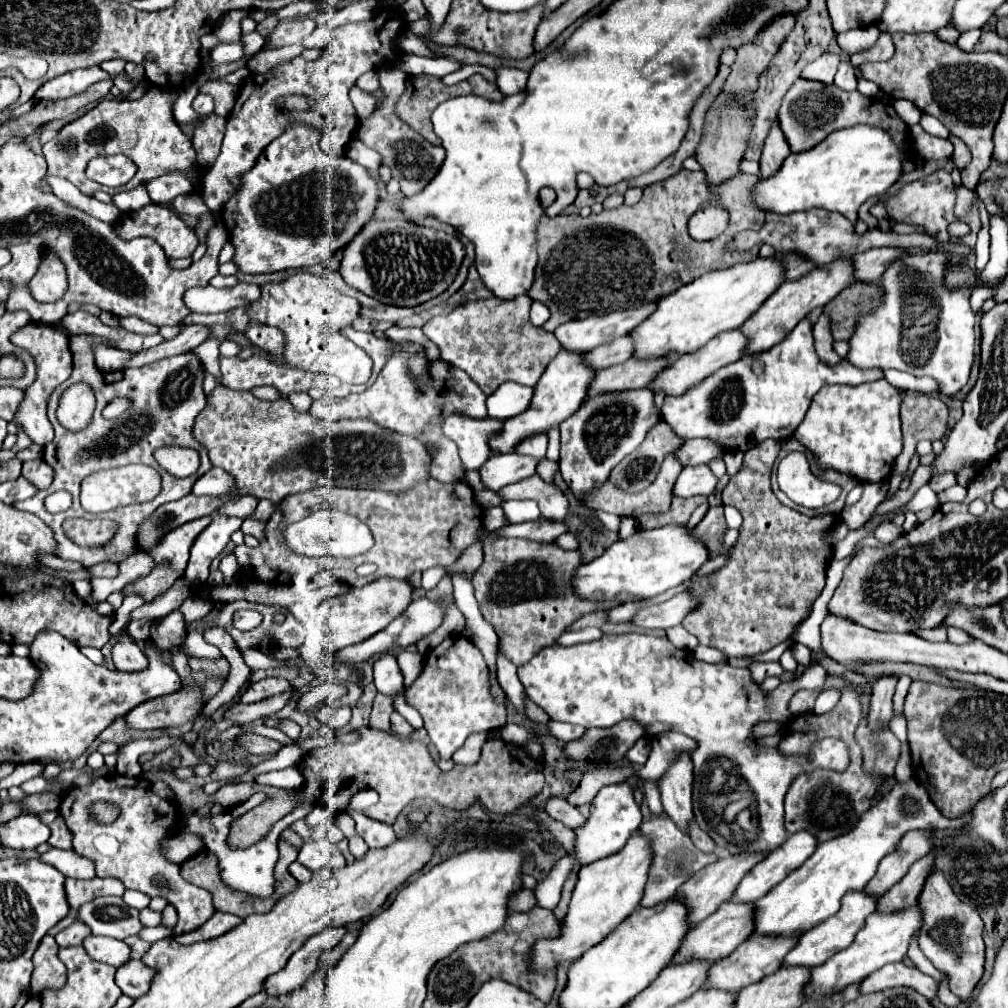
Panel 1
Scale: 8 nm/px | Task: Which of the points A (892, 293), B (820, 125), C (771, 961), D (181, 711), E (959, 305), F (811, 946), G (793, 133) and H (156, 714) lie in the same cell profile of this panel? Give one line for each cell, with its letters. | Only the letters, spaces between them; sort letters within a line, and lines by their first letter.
A E
B G
C
D H
F

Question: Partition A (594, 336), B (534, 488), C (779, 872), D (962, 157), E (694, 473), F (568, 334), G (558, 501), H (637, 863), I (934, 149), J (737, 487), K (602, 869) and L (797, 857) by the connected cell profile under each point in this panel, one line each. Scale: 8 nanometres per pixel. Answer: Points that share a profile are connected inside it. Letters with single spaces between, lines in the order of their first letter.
A F
B G
C L
D
E
H K
I
J

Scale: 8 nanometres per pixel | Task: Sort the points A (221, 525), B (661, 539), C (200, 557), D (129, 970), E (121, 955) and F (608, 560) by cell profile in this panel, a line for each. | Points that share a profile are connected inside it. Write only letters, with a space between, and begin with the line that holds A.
A C
B F
D
E

